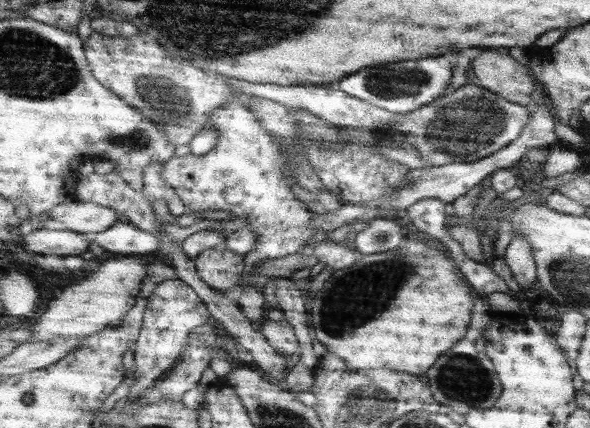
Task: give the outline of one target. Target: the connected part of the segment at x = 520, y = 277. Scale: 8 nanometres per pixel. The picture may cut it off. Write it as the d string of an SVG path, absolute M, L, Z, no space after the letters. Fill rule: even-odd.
M520 233L510 239L501 259L510 267L514 281L520 287L530 287L537 282L530 243Z

